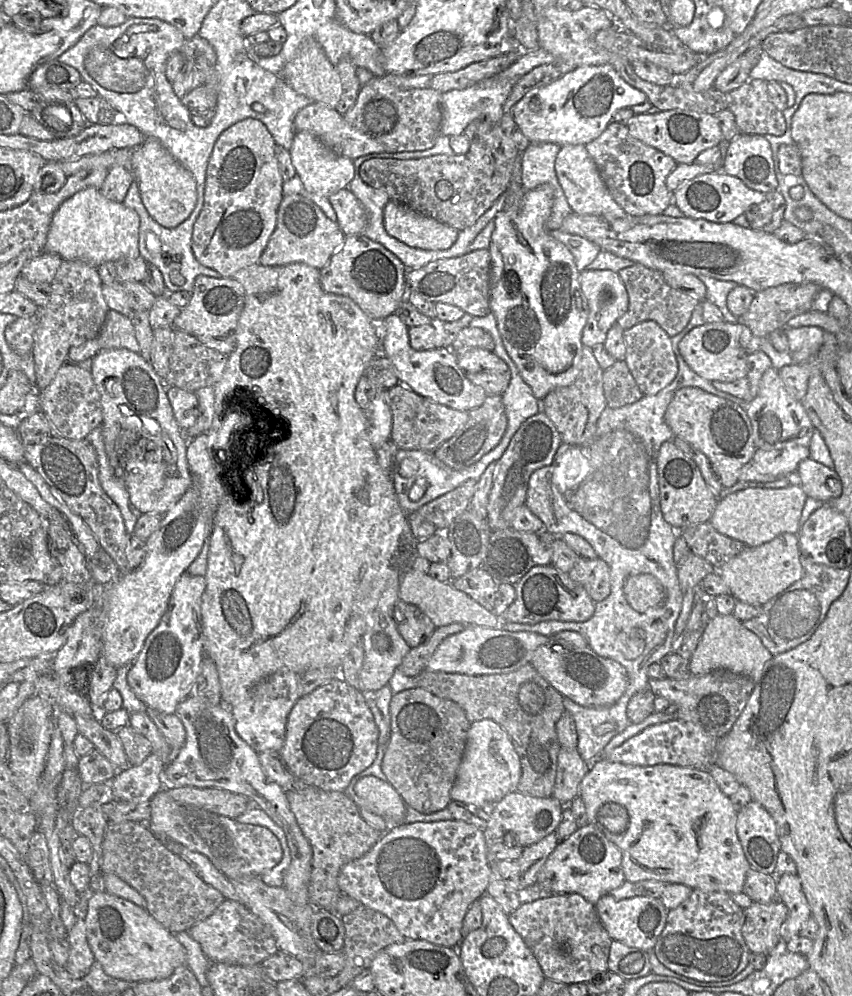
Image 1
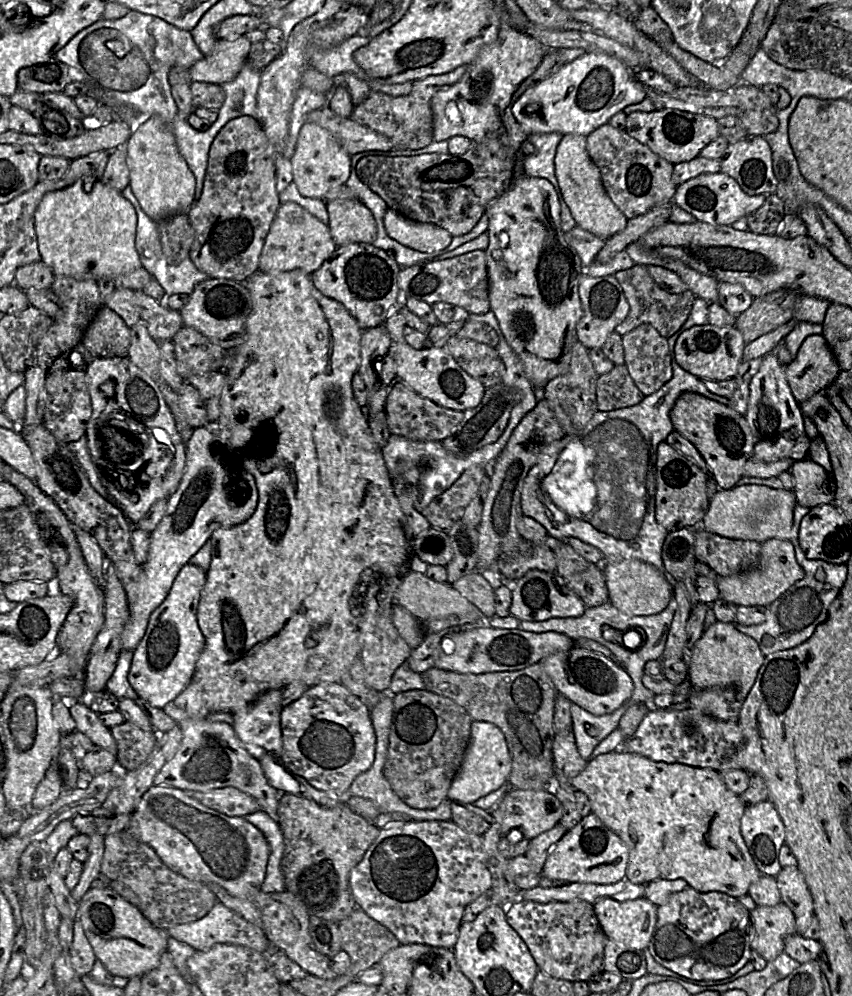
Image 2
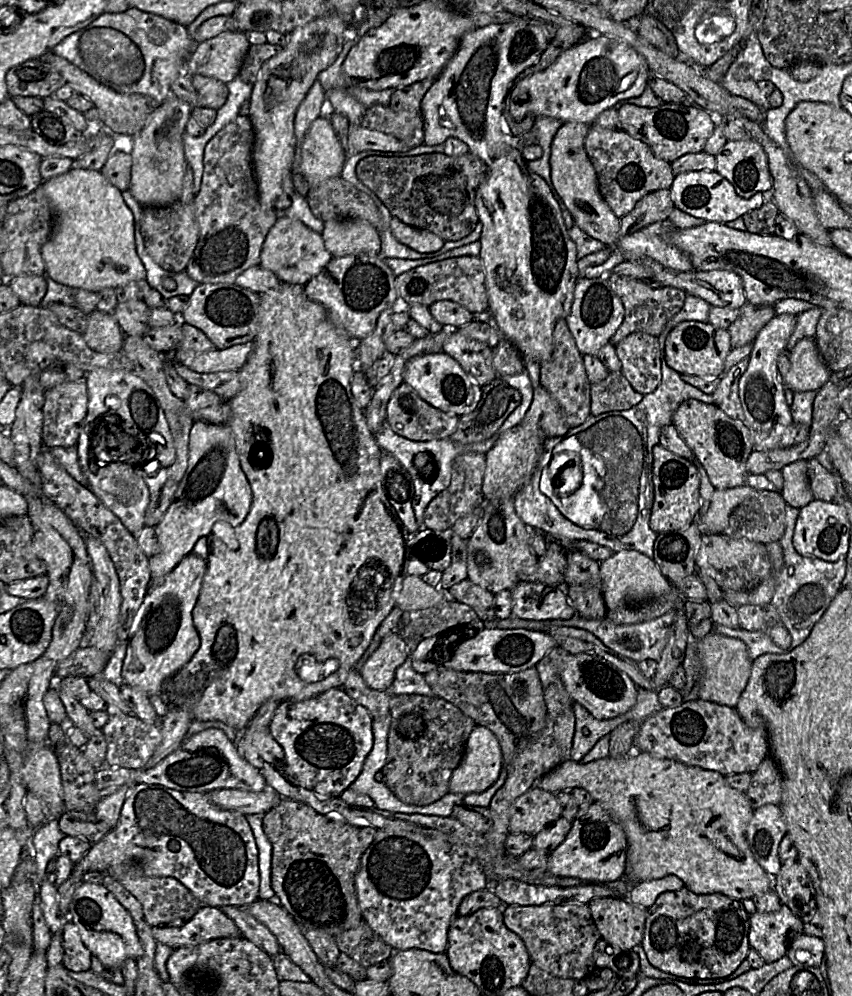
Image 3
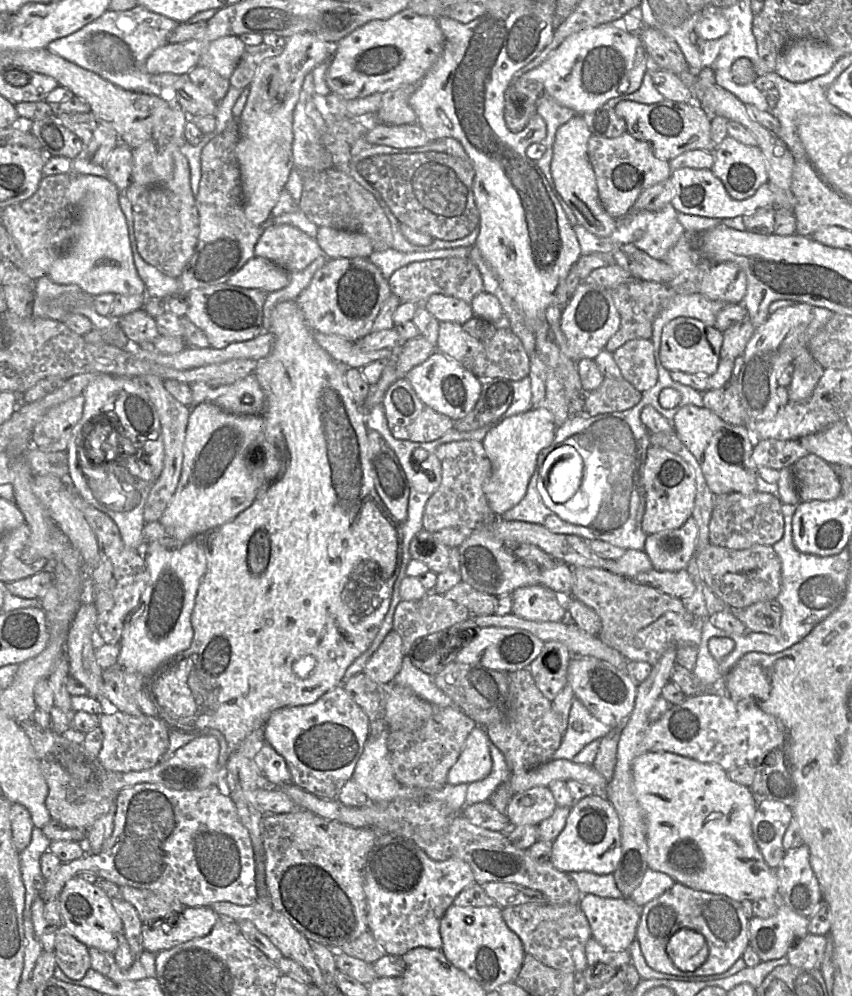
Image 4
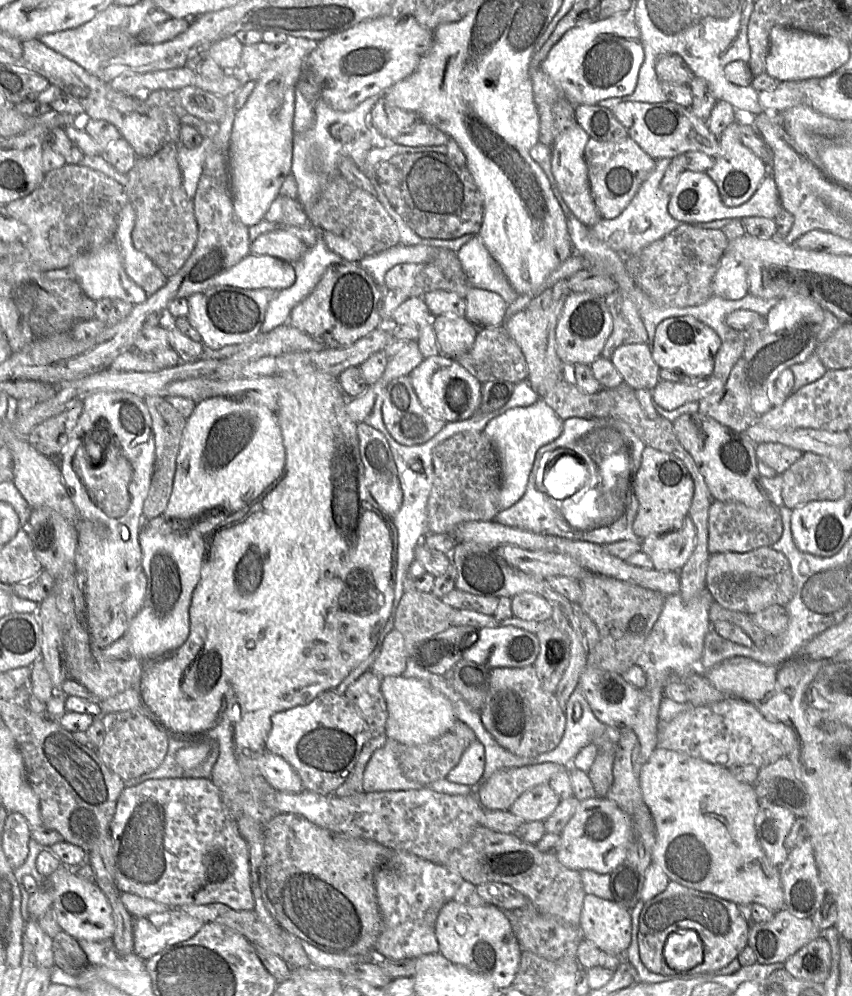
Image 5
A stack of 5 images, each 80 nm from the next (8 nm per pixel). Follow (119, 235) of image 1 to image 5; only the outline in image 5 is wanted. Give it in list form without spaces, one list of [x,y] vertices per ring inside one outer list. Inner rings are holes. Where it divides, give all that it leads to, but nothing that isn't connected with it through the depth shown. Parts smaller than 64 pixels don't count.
[[[115,240],[79,255],[68,267],[71,268],[74,279],[78,281],[87,296],[95,302],[109,298],[111,300],[121,299],[138,305],[148,298],[146,291],[127,275]]]

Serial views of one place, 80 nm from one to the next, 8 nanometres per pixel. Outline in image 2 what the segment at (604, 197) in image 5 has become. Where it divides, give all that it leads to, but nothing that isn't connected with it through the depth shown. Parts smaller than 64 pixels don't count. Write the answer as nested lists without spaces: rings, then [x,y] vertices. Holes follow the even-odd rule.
[[[604,124],[586,136],[586,149],[599,169],[607,194],[628,219],[673,202],[677,186],[672,181],[674,164],[652,152],[646,145],[629,136],[625,130]]]

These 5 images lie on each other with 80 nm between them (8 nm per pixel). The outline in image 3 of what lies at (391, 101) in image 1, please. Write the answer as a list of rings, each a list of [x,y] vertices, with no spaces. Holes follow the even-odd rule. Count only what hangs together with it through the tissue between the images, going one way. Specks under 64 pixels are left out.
[[[375,104],[366,108],[361,126],[392,135],[409,148],[424,144],[424,121],[420,110],[395,111],[389,106]]]

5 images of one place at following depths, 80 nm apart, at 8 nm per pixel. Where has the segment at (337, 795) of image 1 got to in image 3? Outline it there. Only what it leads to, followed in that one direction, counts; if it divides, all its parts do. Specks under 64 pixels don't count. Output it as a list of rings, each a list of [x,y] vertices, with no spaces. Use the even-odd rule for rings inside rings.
[[[281,798],[274,808],[263,815],[262,823],[272,846],[271,887],[275,900],[301,929],[318,930],[337,937],[344,931],[358,927],[364,919],[358,904],[355,876],[377,830],[370,826],[352,825],[340,815],[319,814],[305,803],[286,798]]]

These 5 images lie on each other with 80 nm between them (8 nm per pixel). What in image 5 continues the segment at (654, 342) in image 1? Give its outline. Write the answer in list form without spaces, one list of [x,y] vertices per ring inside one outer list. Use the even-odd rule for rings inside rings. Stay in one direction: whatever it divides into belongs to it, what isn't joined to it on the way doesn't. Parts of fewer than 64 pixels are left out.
[[[647,343],[621,346],[615,350],[611,361],[623,378],[623,383],[633,390],[652,391],[660,381],[660,368],[653,360]]]

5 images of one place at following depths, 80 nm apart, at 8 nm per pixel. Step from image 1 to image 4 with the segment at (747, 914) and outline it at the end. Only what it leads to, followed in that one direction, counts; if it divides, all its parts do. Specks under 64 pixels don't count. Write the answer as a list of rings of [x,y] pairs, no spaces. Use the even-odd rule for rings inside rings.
[[[779,903],[771,917],[753,916],[749,920],[749,945],[763,962],[784,957],[798,940],[809,933],[809,918]]]

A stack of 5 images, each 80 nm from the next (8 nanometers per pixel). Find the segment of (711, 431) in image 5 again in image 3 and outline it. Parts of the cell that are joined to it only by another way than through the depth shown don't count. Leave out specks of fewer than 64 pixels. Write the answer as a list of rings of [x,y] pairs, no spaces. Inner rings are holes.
[[[688,399],[673,414],[672,424],[705,468],[716,490],[746,484],[747,460],[754,451],[753,433],[743,421],[734,420],[714,404]]]

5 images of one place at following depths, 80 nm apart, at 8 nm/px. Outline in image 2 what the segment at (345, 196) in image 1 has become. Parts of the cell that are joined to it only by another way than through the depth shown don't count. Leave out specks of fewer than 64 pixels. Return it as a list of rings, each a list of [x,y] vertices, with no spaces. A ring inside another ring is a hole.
[[[336,199],[326,204],[328,228],[337,247],[350,243],[374,243],[377,226],[373,214],[359,199]]]

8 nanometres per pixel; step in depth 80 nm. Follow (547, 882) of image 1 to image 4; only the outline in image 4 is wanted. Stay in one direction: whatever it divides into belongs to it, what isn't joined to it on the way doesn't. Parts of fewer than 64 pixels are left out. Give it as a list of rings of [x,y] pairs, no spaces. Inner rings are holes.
[[[593,794],[574,803],[564,829],[553,841],[550,862],[565,873],[613,874],[622,854],[620,819],[604,795]]]

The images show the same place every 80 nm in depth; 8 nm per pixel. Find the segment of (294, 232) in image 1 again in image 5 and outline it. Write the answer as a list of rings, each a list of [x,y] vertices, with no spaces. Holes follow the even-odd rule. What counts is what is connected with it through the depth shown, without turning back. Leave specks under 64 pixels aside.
[[[283,227],[261,234],[251,243],[251,253],[268,255],[294,264],[306,253],[301,239]]]

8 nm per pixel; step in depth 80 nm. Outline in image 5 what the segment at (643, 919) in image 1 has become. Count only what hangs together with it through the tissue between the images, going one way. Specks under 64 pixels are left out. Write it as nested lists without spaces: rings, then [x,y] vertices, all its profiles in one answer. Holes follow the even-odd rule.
[[[586,894],[581,910],[580,929],[584,939],[603,952],[624,956],[631,943],[631,910],[613,900]]]

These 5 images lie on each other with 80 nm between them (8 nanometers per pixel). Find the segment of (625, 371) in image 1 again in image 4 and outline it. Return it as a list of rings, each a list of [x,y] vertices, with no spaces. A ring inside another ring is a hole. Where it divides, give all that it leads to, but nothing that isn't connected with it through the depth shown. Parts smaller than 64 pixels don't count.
[[[623,377],[605,378],[597,389],[587,392],[585,414],[597,416],[626,411],[636,406],[641,399],[642,393]]]

